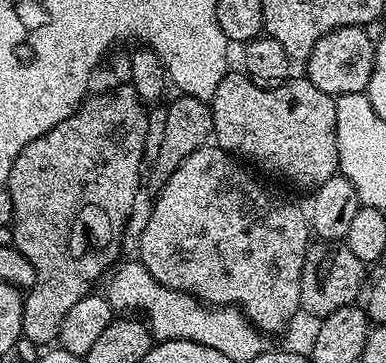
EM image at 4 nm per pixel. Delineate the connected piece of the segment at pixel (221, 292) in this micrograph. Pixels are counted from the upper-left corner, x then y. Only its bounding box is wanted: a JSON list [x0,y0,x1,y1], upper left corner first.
[138,143,313,335]

